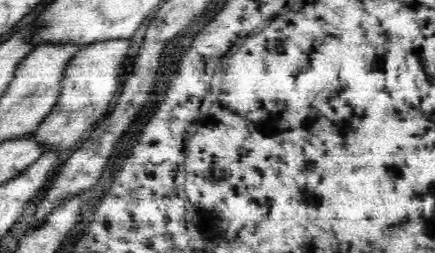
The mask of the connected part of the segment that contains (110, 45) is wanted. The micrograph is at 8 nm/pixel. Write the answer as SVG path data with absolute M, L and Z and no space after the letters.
M110 39L84 46L69 61L61 90L52 111L38 126L33 136L45 149L62 152L74 147L80 139L94 130L100 121L111 111L110 100L122 85L122 64L130 49L129 39Z

